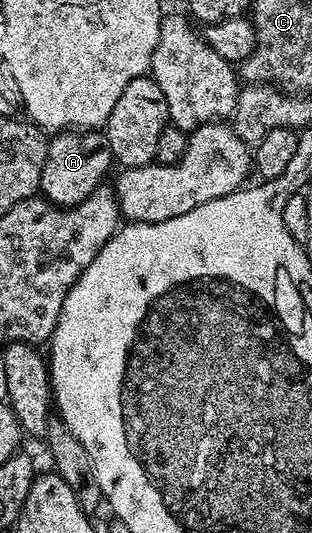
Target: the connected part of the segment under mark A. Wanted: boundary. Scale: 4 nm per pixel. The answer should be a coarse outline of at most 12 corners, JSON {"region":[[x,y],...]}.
{"region":[[65,130],[48,142],[39,195],[82,203],[114,168],[100,130]]}

